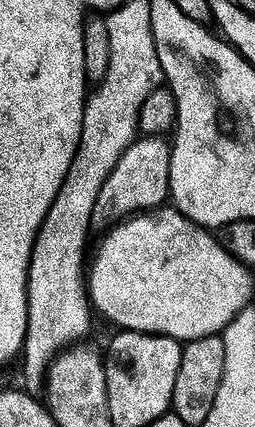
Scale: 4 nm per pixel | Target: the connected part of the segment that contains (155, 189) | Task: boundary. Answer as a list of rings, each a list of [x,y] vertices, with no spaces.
[[[142,135],[129,144],[119,162],[115,162],[115,169],[100,187],[92,208],[92,223],[97,225],[105,222],[105,225],[111,226],[131,215],[162,207],[169,196],[170,151],[170,141],[160,135]]]

